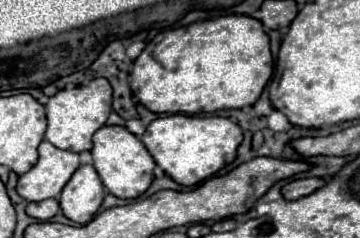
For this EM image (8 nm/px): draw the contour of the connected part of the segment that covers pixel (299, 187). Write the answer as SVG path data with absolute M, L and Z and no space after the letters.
M301 178L301 180L293 180L293 182L285 184L281 192L283 192L285 200L297 200L297 198L313 194L321 186L325 186L325 180L321 180L321 178Z

